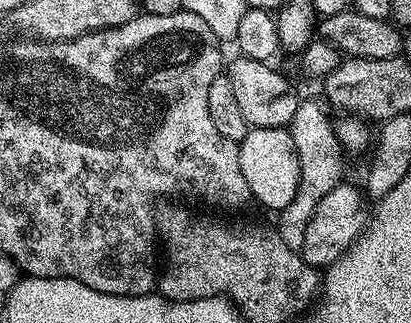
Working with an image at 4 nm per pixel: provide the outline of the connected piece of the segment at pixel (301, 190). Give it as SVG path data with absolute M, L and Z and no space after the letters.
M298 101L295 108L295 116L287 127L291 140L295 140L295 152L299 152L299 184L295 188L295 196L291 204L283 208L276 215L275 232L281 237L281 242L287 244L289 250L300 251L303 244L303 232L307 230L307 220L311 218L311 212L315 212L315 204L331 192L331 188L342 185L341 178L341 153L340 144L334 123L329 123L325 115L326 107L317 102Z

